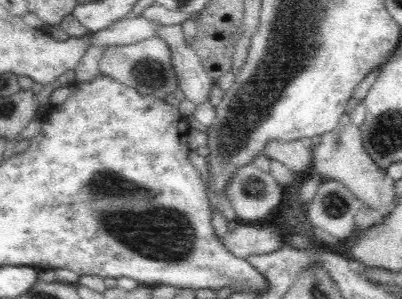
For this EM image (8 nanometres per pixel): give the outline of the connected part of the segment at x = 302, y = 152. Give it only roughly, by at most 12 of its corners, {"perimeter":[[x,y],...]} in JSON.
{"perimeter":[[301,139],[269,141],[262,152],[290,172],[310,170],[311,149]]}

